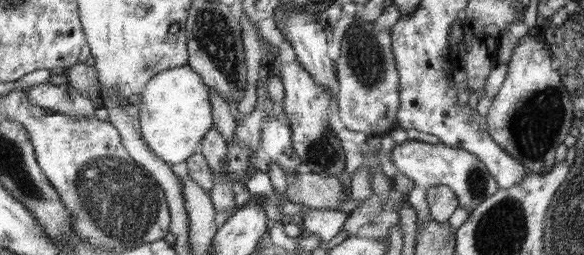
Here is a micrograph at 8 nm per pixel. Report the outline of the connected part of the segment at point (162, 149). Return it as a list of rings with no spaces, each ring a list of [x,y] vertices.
[[[184,65],[160,71],[139,94],[142,106],[138,118],[145,143],[165,163],[176,168],[184,167],[215,124],[210,86],[191,65]]]

